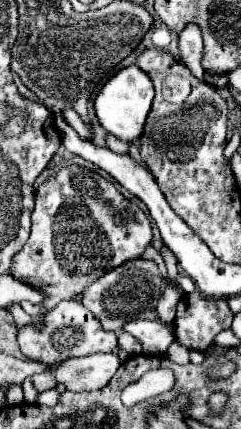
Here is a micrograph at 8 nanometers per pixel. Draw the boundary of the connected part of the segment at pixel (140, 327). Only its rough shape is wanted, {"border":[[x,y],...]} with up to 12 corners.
{"border":[[133,320],[125,332],[143,344],[149,356],[161,356],[173,344],[163,322]]}

